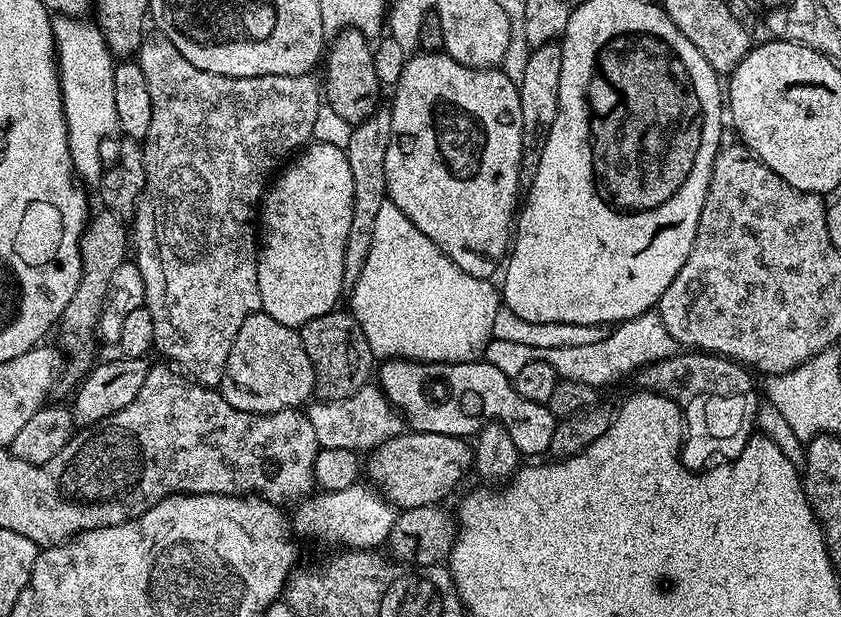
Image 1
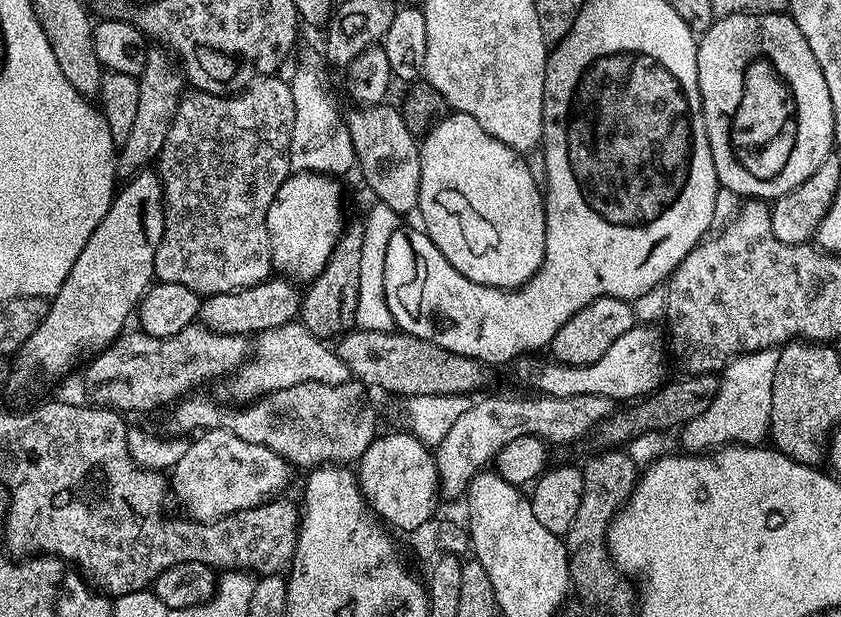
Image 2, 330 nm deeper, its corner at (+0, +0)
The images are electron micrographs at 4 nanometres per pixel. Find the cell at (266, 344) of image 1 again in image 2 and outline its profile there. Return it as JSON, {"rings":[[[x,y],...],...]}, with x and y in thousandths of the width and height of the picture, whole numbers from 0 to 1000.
{"rings":[[[348,522],[316,535],[303,546],[297,564],[297,575],[287,596],[270,611],[272,650],[298,652],[312,642],[321,642],[331,632],[340,632],[359,619],[388,619],[405,622],[416,613],[411,587],[386,553],[380,551],[364,528]]]}

